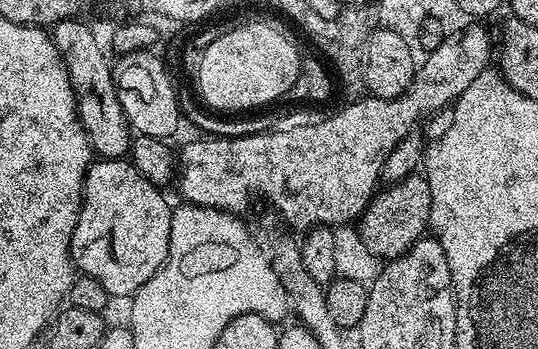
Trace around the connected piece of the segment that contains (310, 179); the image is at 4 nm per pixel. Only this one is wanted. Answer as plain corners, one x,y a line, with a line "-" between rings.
472,21
467,25
461,26
459,29
452,32
451,35
444,36
442,45
438,45
438,49
427,52
423,56
422,62
416,68
416,74
412,76
412,84
404,90
404,94
398,99
377,99
375,97
363,97
357,103
352,103
349,107
344,107
341,111
336,111
333,115
328,115
325,119
319,119
316,115
311,115
311,110
300,109
297,115
288,115
281,121
277,127
272,127
269,131
264,131
261,135
240,135
237,139
208,139
205,142
203,138
197,137
192,142
185,142
183,144
184,152
179,152
178,155
178,183
180,179
180,191
184,194
183,198
189,203
194,205
202,205
203,207
213,207
219,211
231,211
233,213
244,213
245,200
249,199
249,190
257,191
260,193
263,191
276,202
276,207
280,207
280,210
276,213
281,220
289,223
292,227
304,227
303,229
311,229
317,225
322,227
336,228
341,225
351,224
353,221
359,220
363,215
365,209
377,190
380,180
380,170
382,169
384,162
390,155
391,151
395,149
400,141
408,134
417,130
418,124
425,117
431,117
436,112
442,110
444,107
455,104
456,98
470,86
470,81
474,81
474,77
478,77
489,66
488,63
493,62
494,59
494,35
487,31
484,27
479,27
479,22

